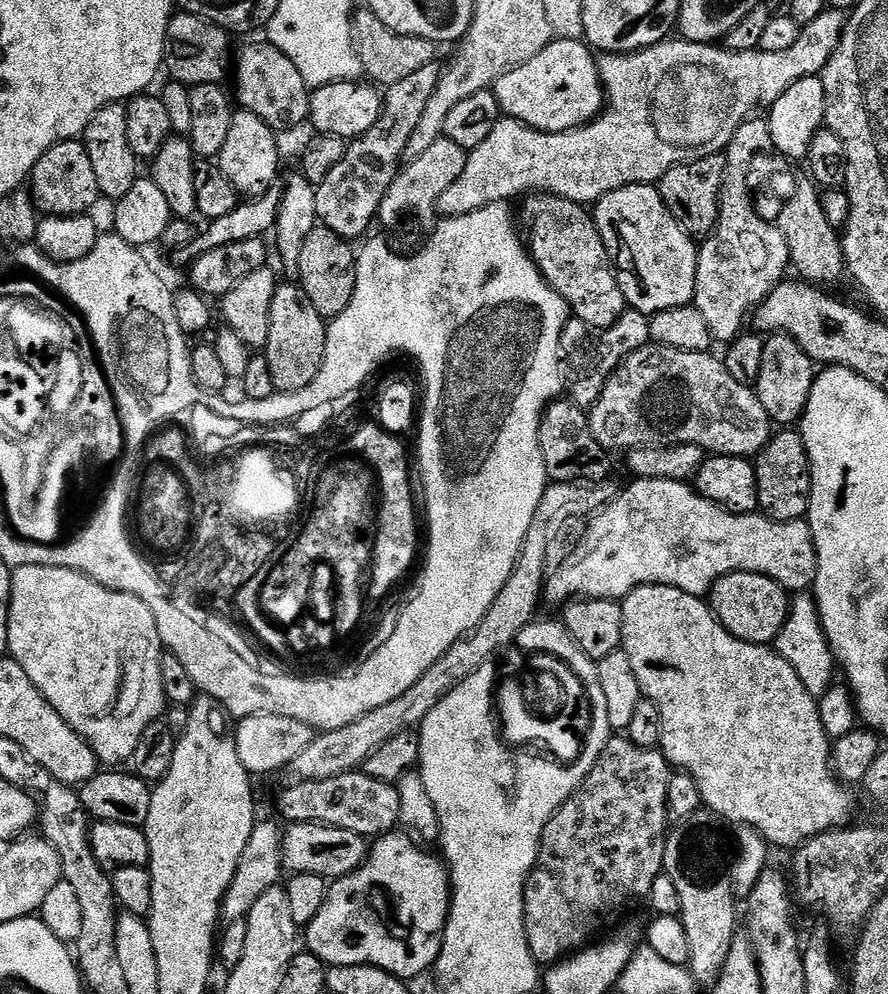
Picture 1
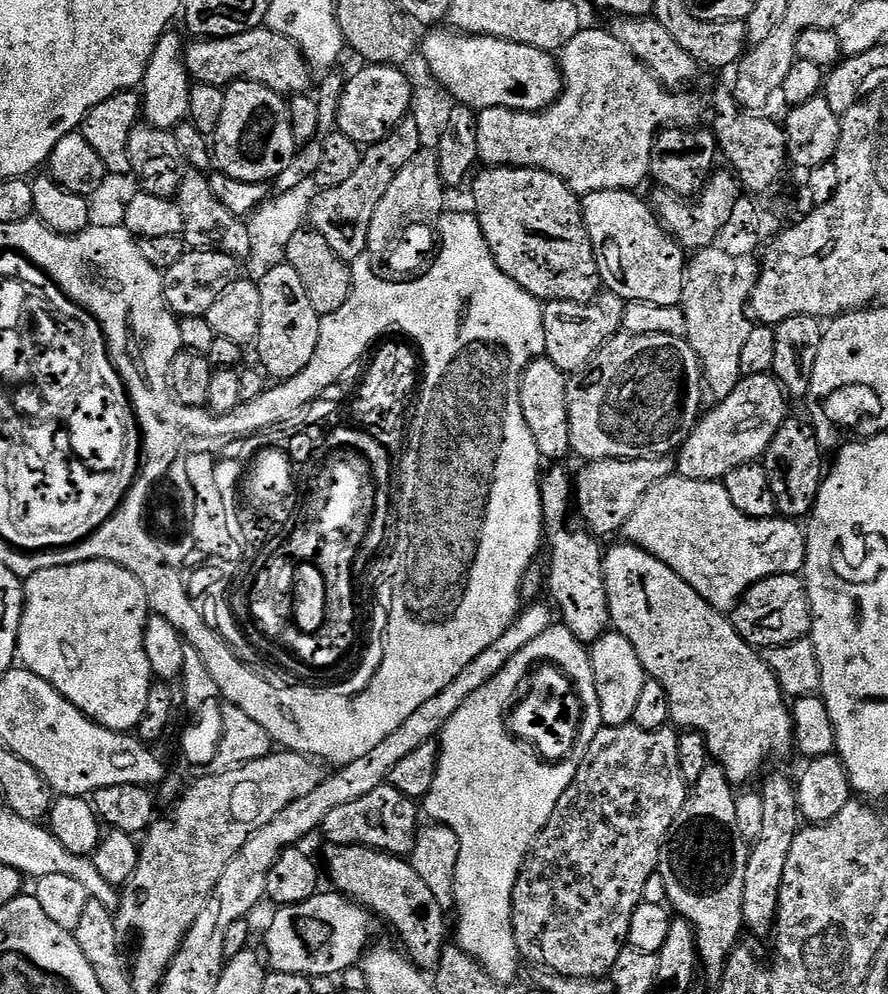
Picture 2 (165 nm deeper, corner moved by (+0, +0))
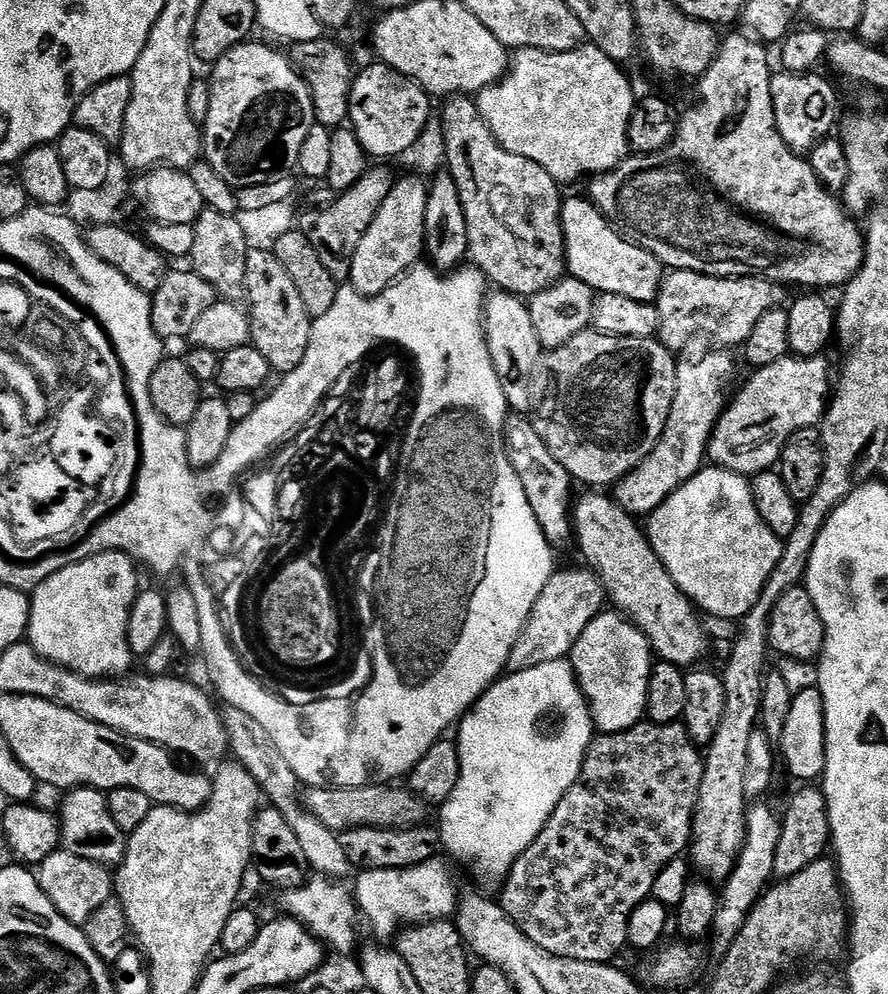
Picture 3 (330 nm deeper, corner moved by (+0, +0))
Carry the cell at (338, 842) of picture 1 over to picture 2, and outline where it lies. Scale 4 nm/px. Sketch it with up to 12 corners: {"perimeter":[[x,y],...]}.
{"perimeter":[[357,844],[327,850],[331,887],[435,970],[450,936],[411,863]]}

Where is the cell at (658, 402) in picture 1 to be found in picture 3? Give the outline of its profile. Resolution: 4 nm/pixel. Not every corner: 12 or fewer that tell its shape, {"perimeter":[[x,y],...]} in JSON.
{"perimeter":[[595,330],[541,355],[530,419],[573,481],[658,446],[677,357]]}

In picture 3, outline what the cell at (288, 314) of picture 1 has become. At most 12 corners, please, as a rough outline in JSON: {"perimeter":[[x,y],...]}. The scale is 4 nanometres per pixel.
{"perimeter":[[275,251],[246,258],[252,347],[273,373],[306,358],[314,317]]}

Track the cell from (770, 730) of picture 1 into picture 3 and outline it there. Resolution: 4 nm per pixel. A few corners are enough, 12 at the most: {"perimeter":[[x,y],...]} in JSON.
{"perimeter":[[592,490],[574,540],[660,660],[710,639],[637,517]]}

